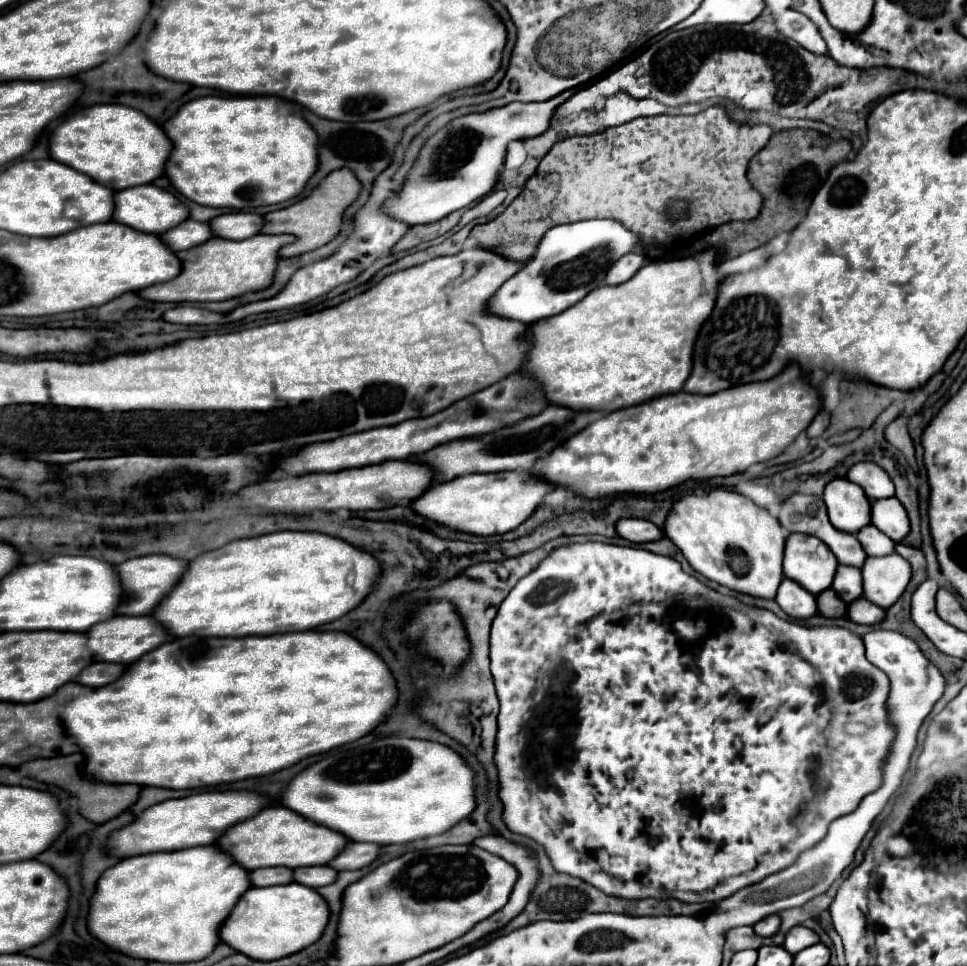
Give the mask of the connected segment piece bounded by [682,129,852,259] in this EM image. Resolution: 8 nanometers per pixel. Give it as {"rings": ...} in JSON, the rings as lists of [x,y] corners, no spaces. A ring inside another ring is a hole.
{"rings":[[[790,129],[790,131],[774,133],[768,145],[754,155],[746,175],[750,185],[762,195],[760,215],[748,223],[736,223],[736,227],[722,225],[722,229],[702,235],[694,243],[690,243],[686,249],[682,249],[682,255],[694,255],[698,251],[706,251],[714,247],[718,249],[720,259],[732,259],[750,249],[764,245],[766,241],[770,241],[782,231],[792,231],[800,223],[800,219],[806,215],[814,199],[814,193],[824,185],[832,167],[842,163],[850,151],[852,147],[848,141],[844,139],[834,141],[812,129]],[[796,173],[798,173],[798,181],[796,181]]]}

